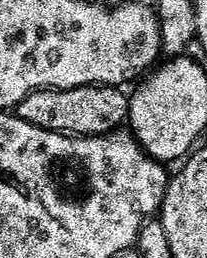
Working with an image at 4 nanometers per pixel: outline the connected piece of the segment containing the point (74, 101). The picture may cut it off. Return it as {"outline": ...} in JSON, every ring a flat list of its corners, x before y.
{"outline":[[78,86,68,90,38,90,33,92,17,108,21,120,37,124,49,132,92,138,102,134,114,134,127,122,131,107,130,97,118,86]]}

